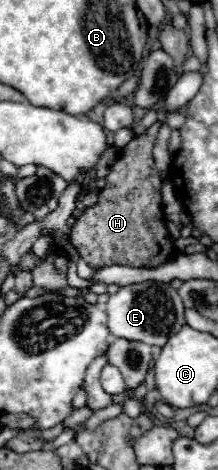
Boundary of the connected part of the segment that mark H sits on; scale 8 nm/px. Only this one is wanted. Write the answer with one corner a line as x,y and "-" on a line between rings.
154,122
144,134
134,136
130,144
124,146
118,162
106,176
106,186
102,188
98,202
86,208
70,230
70,240
78,248
82,260
96,270
112,264
156,268
176,256
174,240
170,238
162,216
160,186
154,186
156,168
152,146
160,126
160,122

